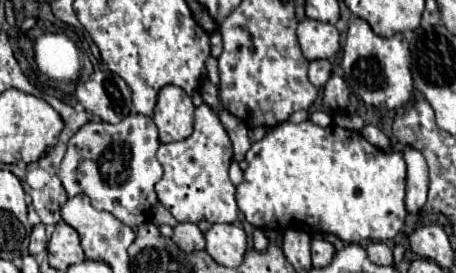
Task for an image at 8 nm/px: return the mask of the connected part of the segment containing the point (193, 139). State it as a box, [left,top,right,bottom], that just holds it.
[156,103,238,223]

